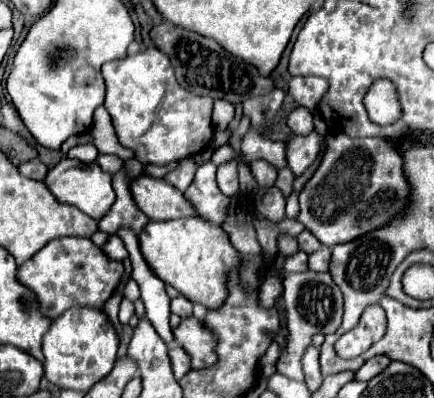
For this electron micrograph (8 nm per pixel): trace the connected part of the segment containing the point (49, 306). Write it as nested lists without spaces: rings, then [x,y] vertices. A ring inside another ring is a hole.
[[[54,238],[30,260],[18,266],[16,278],[30,290],[36,290],[40,310],[46,318],[54,320],[72,306],[102,308],[120,284],[124,266],[104,256],[102,248],[90,238]]]

